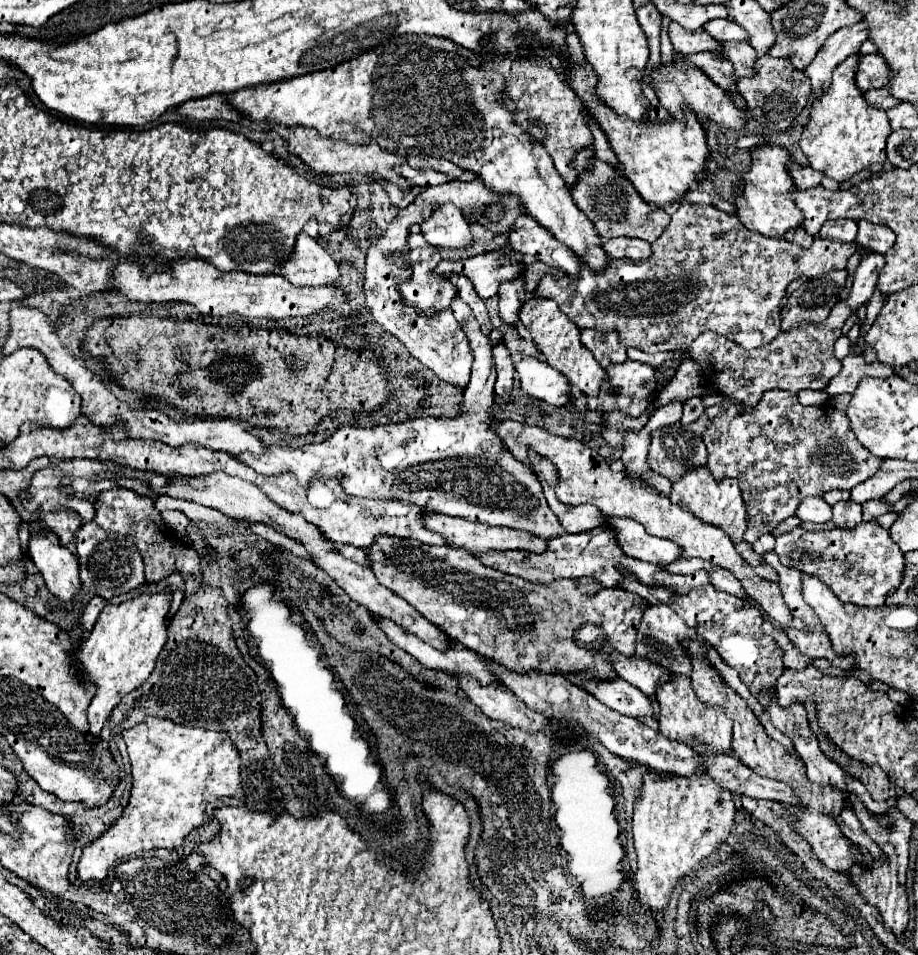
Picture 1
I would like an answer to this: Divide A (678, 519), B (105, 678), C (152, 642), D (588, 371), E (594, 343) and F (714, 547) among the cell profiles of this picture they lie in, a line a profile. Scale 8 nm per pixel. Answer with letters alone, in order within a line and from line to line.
A F
B C
D
E

